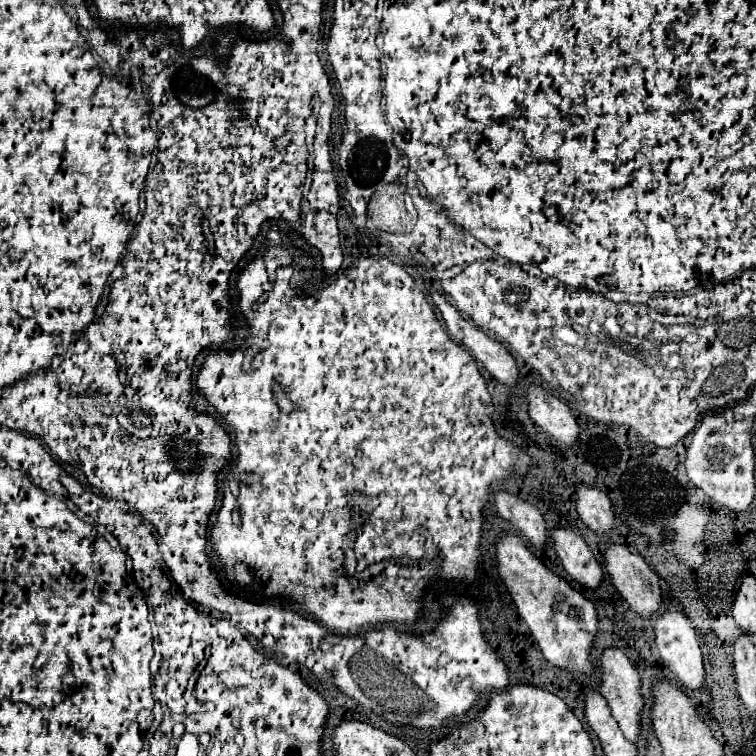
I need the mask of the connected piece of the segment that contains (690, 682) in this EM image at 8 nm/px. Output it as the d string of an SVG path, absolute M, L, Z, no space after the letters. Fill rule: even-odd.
M668 611L656 621L656 647L660 651L660 657L664 665L674 673L674 677L680 681L682 687L686 687L692 693L698 693L704 687L704 663L702 663L702 651L698 645L698 637L690 621L680 611Z

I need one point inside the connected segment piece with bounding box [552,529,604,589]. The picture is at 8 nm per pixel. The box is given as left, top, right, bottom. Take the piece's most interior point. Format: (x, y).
(578, 560)

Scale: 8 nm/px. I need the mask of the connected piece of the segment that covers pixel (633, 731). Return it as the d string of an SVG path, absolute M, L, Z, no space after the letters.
M606 649L600 657L602 661L602 683L600 683L600 693L606 697L614 719L618 721L624 737L632 743L638 743L640 731L642 731L642 709L644 709L644 697L642 697L642 681L638 671L632 667L628 657L620 649Z

